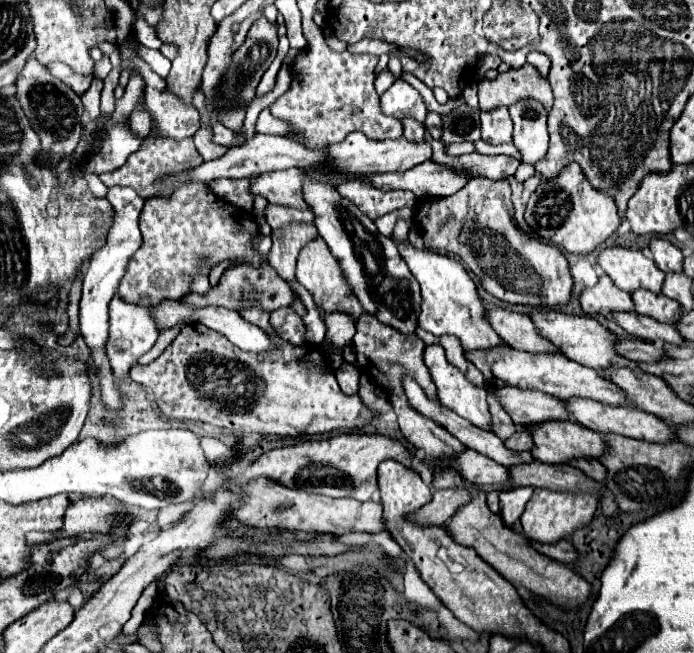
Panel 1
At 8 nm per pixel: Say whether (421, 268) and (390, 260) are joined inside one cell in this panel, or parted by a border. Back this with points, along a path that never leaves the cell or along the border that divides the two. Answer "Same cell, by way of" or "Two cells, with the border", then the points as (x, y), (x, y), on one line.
Two cells, with the border (398, 244), (397, 247), (402, 258), (404, 258), (409, 271), (416, 277), (417, 283), (419, 283), (421, 288), (419, 327)

